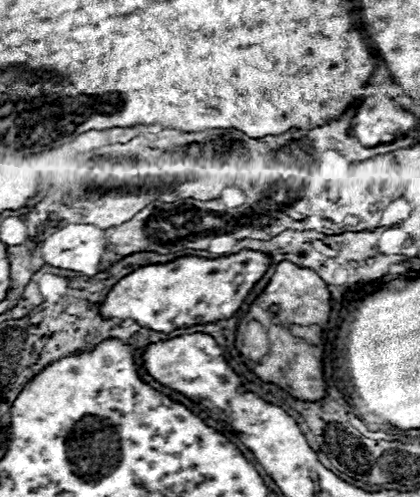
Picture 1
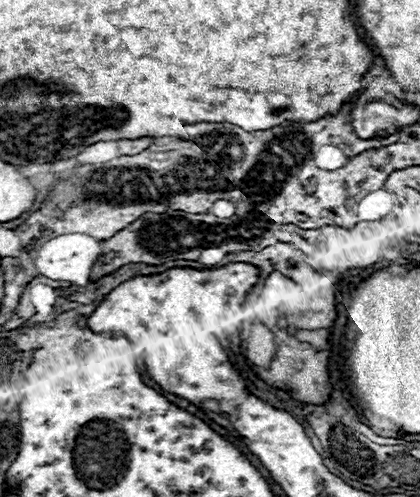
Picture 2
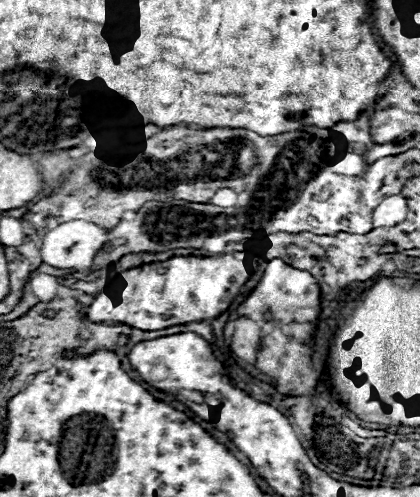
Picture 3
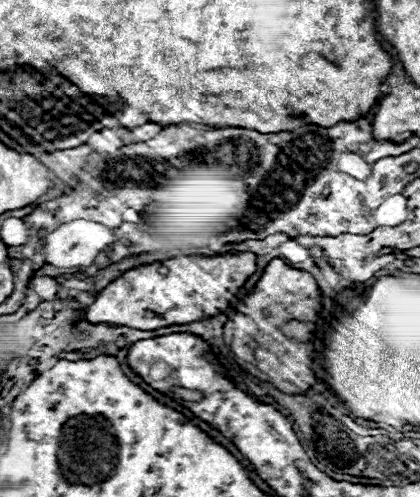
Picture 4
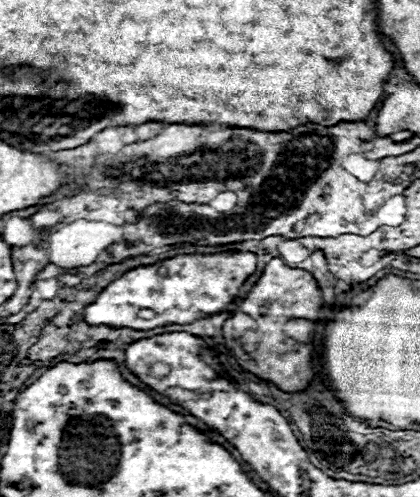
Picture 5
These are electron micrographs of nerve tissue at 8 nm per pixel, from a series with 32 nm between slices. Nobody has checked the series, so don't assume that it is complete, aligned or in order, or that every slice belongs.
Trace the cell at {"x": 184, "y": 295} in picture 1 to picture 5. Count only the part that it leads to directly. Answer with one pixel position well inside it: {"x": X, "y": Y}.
{"x": 197, "y": 286}

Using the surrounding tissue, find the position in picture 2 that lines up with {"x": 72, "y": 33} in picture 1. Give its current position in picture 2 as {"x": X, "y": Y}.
{"x": 79, "y": 46}

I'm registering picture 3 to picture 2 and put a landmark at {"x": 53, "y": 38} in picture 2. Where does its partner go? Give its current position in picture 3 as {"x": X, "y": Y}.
{"x": 54, "y": 26}

